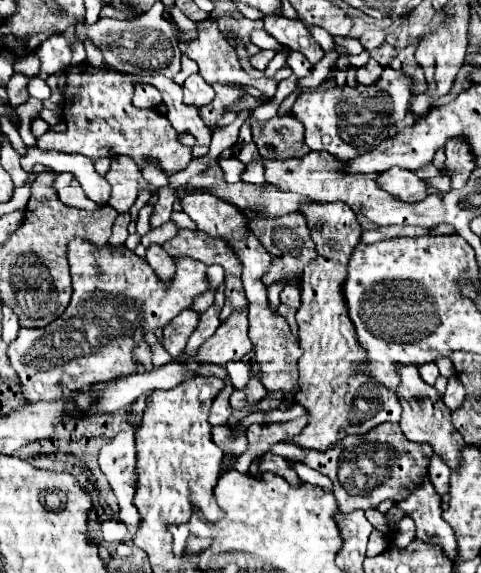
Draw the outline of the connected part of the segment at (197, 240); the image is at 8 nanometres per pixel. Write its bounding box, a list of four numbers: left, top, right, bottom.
[164,230,248,320]

